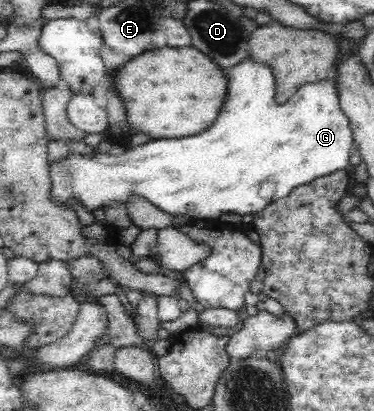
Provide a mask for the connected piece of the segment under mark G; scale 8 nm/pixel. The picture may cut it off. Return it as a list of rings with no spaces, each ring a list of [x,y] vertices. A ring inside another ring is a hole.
[[[247,57],[241,63],[236,64],[233,69],[229,69],[225,75],[227,75],[227,99],[223,101],[223,111],[215,117],[215,123],[207,131],[201,131],[201,135],[191,135],[191,137],[181,137],[181,139],[151,139],[151,141],[147,141],[147,143],[143,143],[139,147],[125,149],[119,155],[113,155],[110,151],[102,153],[99,149],[97,153],[85,156],[68,152],[65,158],[49,162],[49,175],[51,178],[50,196],[64,208],[71,208],[74,211],[75,205],[83,205],[87,212],[91,214],[100,208],[105,211],[106,208],[113,204],[127,207],[127,203],[133,197],[139,197],[149,201],[159,210],[169,214],[169,216],[185,216],[189,221],[205,220],[217,223],[220,215],[223,213],[237,213],[237,215],[242,216],[250,213],[256,214],[261,210],[265,210],[276,200],[287,197],[295,187],[311,183],[314,179],[319,179],[325,175],[331,175],[332,172],[345,170],[349,163],[354,140],[350,132],[350,120],[343,113],[342,107],[339,107],[337,72],[334,72],[326,80],[307,85],[306,90],[293,95],[285,104],[279,104],[275,99],[275,78],[267,64],[260,64],[258,61],[253,61]]]

